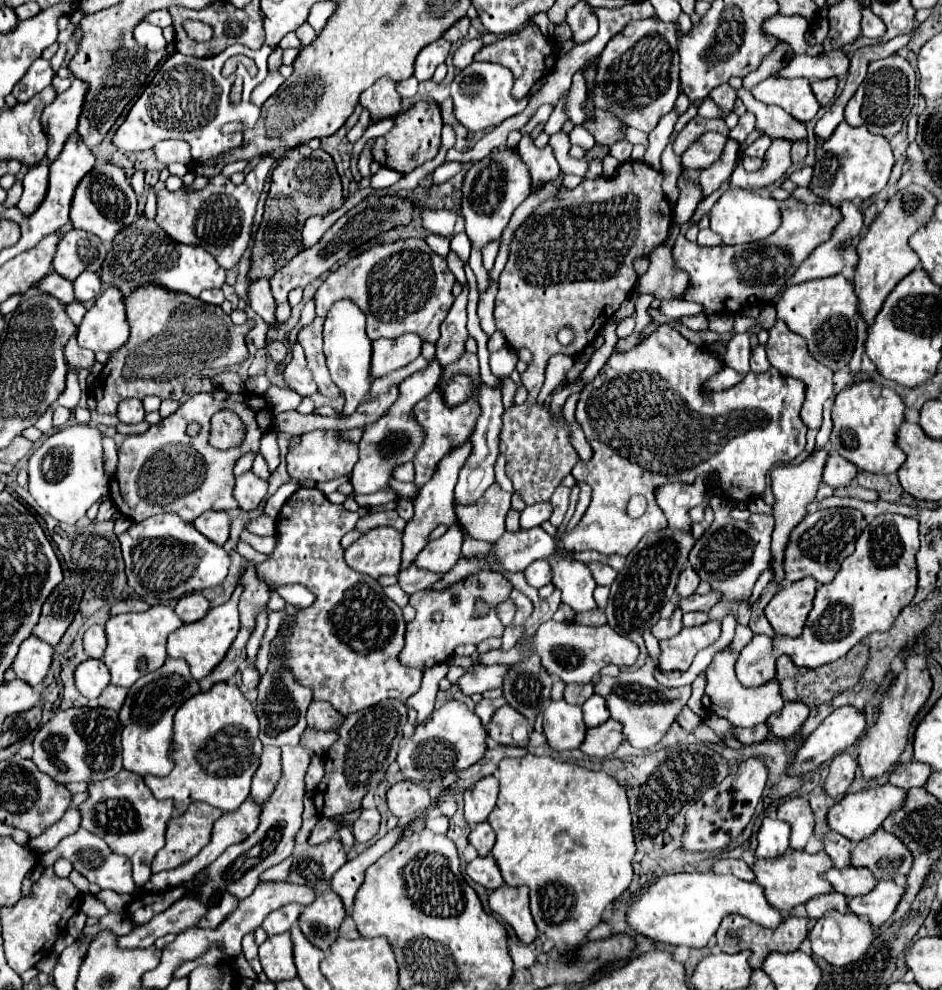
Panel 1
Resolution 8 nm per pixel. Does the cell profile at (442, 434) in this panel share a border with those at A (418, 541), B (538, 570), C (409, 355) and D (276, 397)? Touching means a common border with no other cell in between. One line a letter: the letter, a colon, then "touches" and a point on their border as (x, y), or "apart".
A: touches (439, 461)
B: apart
C: apart
D: apart

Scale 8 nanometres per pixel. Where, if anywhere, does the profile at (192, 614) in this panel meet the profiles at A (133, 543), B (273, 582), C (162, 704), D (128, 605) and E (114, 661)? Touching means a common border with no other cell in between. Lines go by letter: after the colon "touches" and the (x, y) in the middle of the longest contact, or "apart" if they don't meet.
A: touches (190, 592)
B: apart
C: apart
D: apart
E: touches (178, 616)

